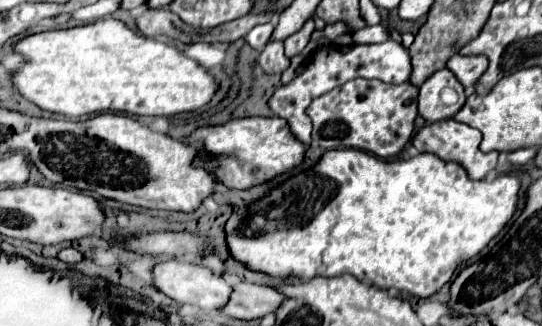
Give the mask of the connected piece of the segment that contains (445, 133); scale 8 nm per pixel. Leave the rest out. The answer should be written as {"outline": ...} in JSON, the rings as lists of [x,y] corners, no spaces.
{"outline":[[[448,119],[448,121],[426,125],[422,131],[416,133],[416,137],[414,137],[412,143],[414,143],[414,147],[420,153],[434,153],[434,155],[438,155],[444,161],[456,161],[456,163],[460,163],[468,171],[468,177],[470,179],[484,179],[486,173],[496,165],[498,153],[496,151],[482,153],[478,149],[480,141],[482,141],[482,135],[480,135],[478,129],[472,129],[472,127],[464,125],[464,123],[458,123],[454,119]]]}

